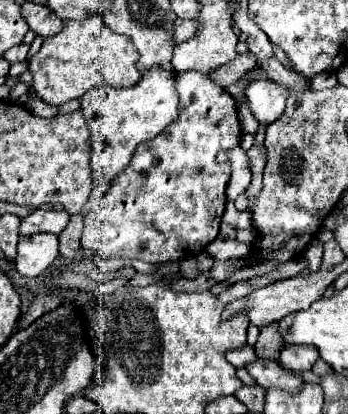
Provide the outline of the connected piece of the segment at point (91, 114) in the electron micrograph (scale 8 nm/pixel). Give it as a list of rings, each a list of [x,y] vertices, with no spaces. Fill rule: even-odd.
[[[148,69],[132,87],[98,85],[82,95],[82,113],[92,131],[92,177],[112,181],[132,159],[138,143],[162,133],[178,117],[176,73],[168,69]]]

